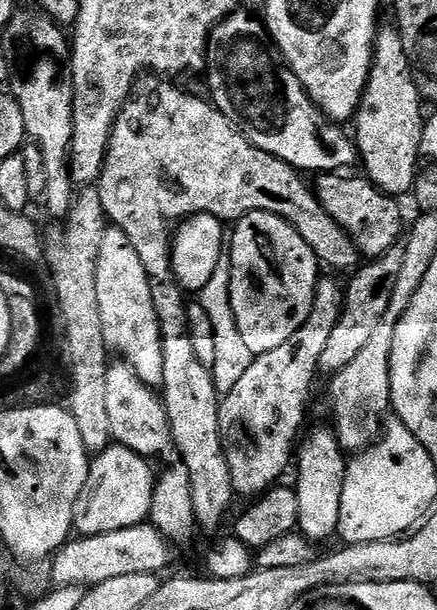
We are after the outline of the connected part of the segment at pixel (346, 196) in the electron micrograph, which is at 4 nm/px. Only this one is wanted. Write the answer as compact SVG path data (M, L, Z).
M341 172L317 174L312 181L314 194L317 195L318 202L322 204L324 211L328 211L328 215L332 215L332 219L336 219L336 223L340 223L340 227L344 227L344 231L348 231L352 243L356 243L358 252L363 258L373 259L384 255L393 245L399 244L404 233L402 209L398 206L401 205L399 198L390 197L384 191L380 191L365 176L346 176L350 175L343 175Z

